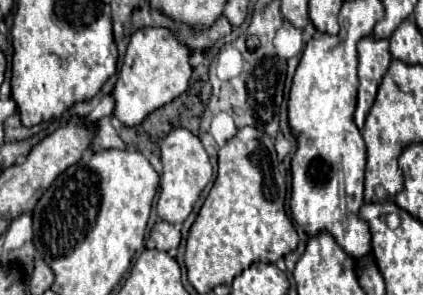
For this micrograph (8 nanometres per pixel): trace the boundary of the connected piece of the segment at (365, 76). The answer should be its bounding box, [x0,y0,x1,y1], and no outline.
[355,36,391,128]

